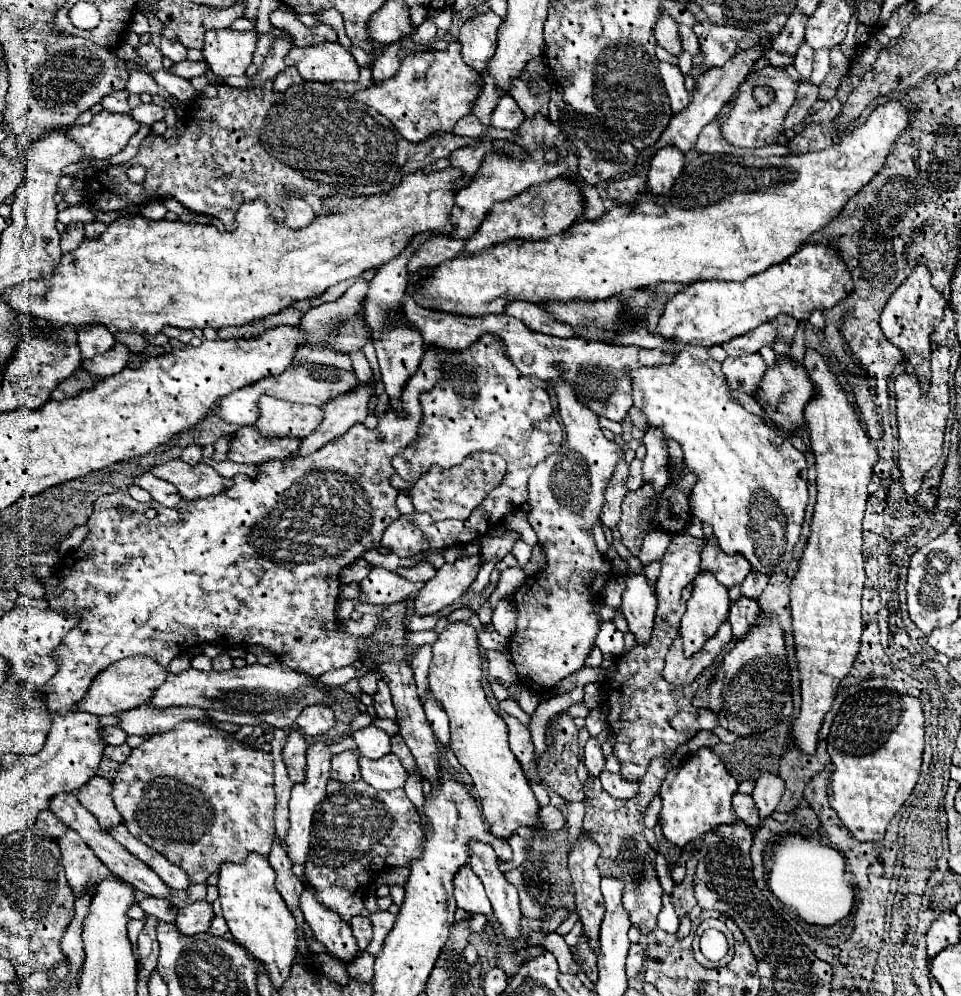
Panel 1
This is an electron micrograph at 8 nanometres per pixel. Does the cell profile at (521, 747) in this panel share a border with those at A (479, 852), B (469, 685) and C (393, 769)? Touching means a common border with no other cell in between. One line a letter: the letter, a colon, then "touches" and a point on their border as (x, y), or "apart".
A: apart
B: touches (510, 747)
C: apart

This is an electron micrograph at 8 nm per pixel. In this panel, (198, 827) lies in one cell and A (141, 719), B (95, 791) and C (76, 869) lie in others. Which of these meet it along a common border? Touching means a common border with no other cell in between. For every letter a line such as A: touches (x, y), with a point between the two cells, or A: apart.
A: touches (181, 721)
B: touches (114, 803)
C: apart

